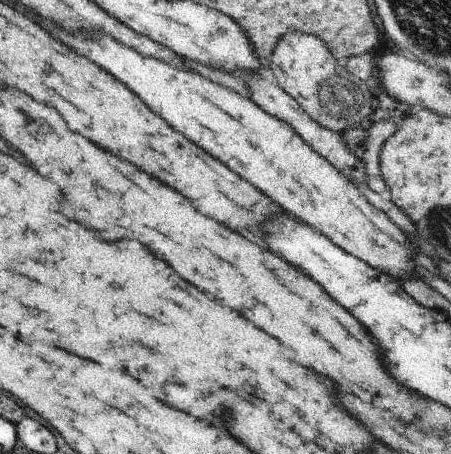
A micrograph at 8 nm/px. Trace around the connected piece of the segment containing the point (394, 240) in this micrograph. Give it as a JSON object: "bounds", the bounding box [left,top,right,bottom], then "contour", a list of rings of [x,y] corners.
{"bounds":[56,30,420,282],"contour":[[[56,30],[58,32],[58,38],[62,40],[62,42],[66,42],[72,50],[78,50],[78,54],[82,54],[82,56],[86,56],[86,58],[90,58],[90,60],[94,60],[94,62],[98,62],[98,66],[102,66],[104,70],[110,70],[110,74],[114,74],[116,78],[122,78],[122,82],[126,82],[126,86],[130,86],[130,90],[134,90],[134,94],[138,94],[144,102],[146,102],[146,106],[150,108],[150,110],[154,110],[156,114],[160,114],[174,130],[178,130],[178,132],[182,132],[188,140],[192,140],[194,144],[198,144],[198,146],[202,146],[206,152],[210,152],[214,158],[218,158],[220,162],[224,162],[232,172],[236,172],[240,178],[244,178],[244,180],[248,180],[252,186],[256,186],[256,188],[260,188],[266,196],[270,196],[272,201],[276,202],[276,204],[280,204],[286,212],[290,212],[290,214],[294,214],[298,220],[302,220],[302,222],[306,223],[308,226],[311,226],[313,229],[322,233],[324,236],[327,236],[334,244],[337,244],[340,248],[343,248],[347,253],[353,254],[355,257],[362,259],[364,262],[367,262],[371,267],[382,271],[383,273],[389,274],[392,278],[398,279],[400,282],[404,282],[408,278],[418,278],[416,275],[416,269],[414,264],[414,257],[420,252],[408,239],[405,235],[405,232],[398,227],[394,222],[390,221],[390,218],[384,213],[384,211],[374,207],[363,193],[360,193],[358,187],[346,177],[332,164],[328,163],[327,160],[320,156],[316,151],[312,150],[311,146],[300,136],[298,135],[295,130],[285,122],[281,122],[278,118],[269,115],[265,110],[262,110],[254,101],[250,100],[249,98],[243,97],[239,95],[237,92],[233,90],[228,90],[226,87],[220,86],[218,83],[212,82],[209,78],[203,77],[200,73],[196,73],[192,70],[184,70],[179,69],[178,67],[173,67],[172,65],[166,64],[165,62],[158,62],[155,58],[146,58],[146,56],[140,56],[138,52],[134,52],[134,50],[130,50],[130,48],[126,48],[126,46],[122,46],[122,44],[118,44],[118,41],[115,38],[112,38],[110,35],[98,35],[100,36],[100,40],[94,40],[94,38],[86,38],[84,34],[93,34],[93,33],[84,33],[83,31],[78,32],[78,36],[70,36],[70,34],[66,34],[66,32],[62,32],[62,30]]]}

